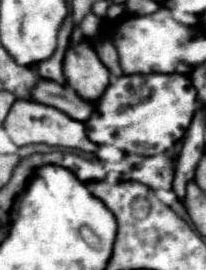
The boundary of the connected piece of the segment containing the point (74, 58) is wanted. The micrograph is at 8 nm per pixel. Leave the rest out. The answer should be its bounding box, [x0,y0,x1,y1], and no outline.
[64,38,108,102]

